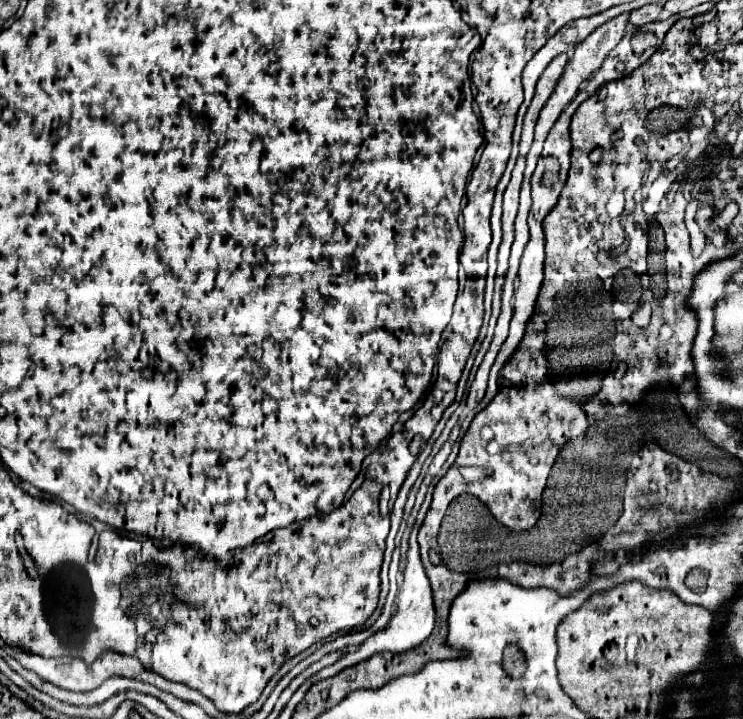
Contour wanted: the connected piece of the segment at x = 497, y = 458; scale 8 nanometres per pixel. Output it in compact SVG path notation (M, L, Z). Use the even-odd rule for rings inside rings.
M607 374L603 379L602 388L597 394L588 399L577 401L558 394L552 387L553 375L538 375L538 379L508 389L506 396L501 388L496 397L479 412L470 424L468 431L461 439L460 448L454 465L448 469L448 473L438 481L434 489L432 509L427 513L424 522L418 532L418 543L421 560L429 558L429 552L434 549L438 553L438 531L442 517L448 509L448 505L462 493L476 495L502 525L506 525L510 531L528 531L540 519L542 507L542 491L546 487L546 479L550 475L550 469L554 465L554 459L558 457L560 447L569 440L570 421L574 421L578 415L599 415L609 412L613 405L608 401L609 395L619 394L622 402L633 403L634 399L642 392L632 392L633 383L629 383L629 374L622 379L613 378ZM539 437L544 441L536 441ZM490 440L495 440L504 448L502 453L492 455L492 459L486 452L486 446ZM467 466L480 466L486 475L494 475L494 479L478 479L478 481L464 481L460 475L460 468Z

